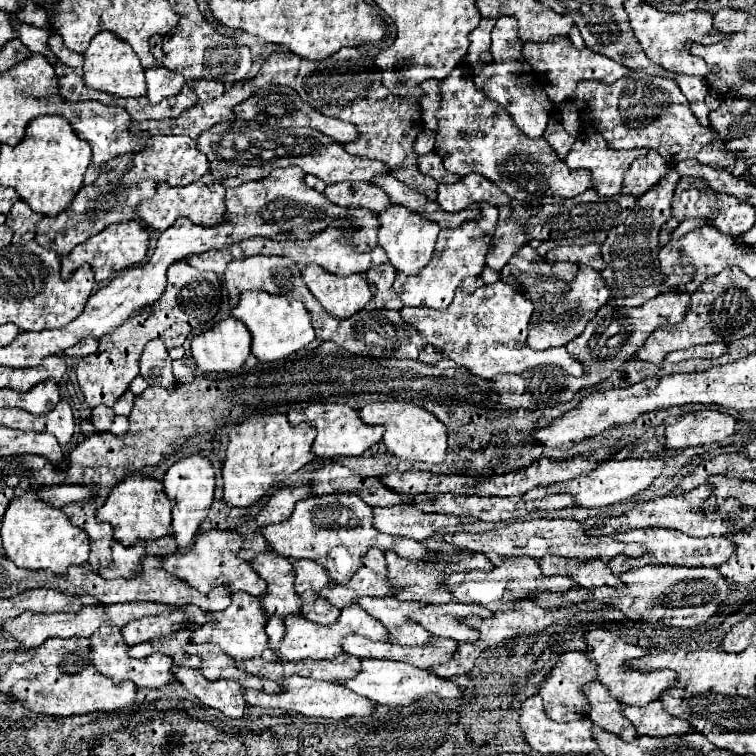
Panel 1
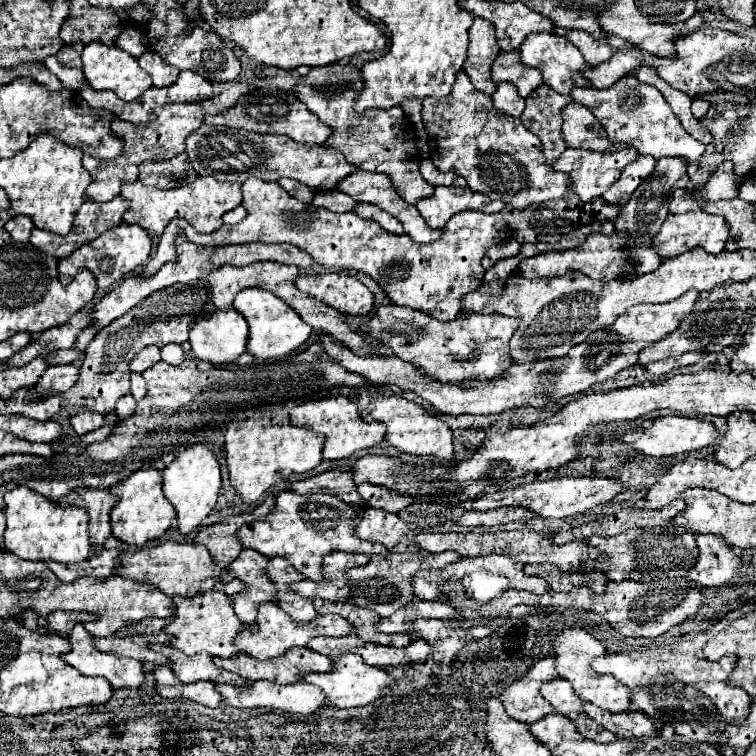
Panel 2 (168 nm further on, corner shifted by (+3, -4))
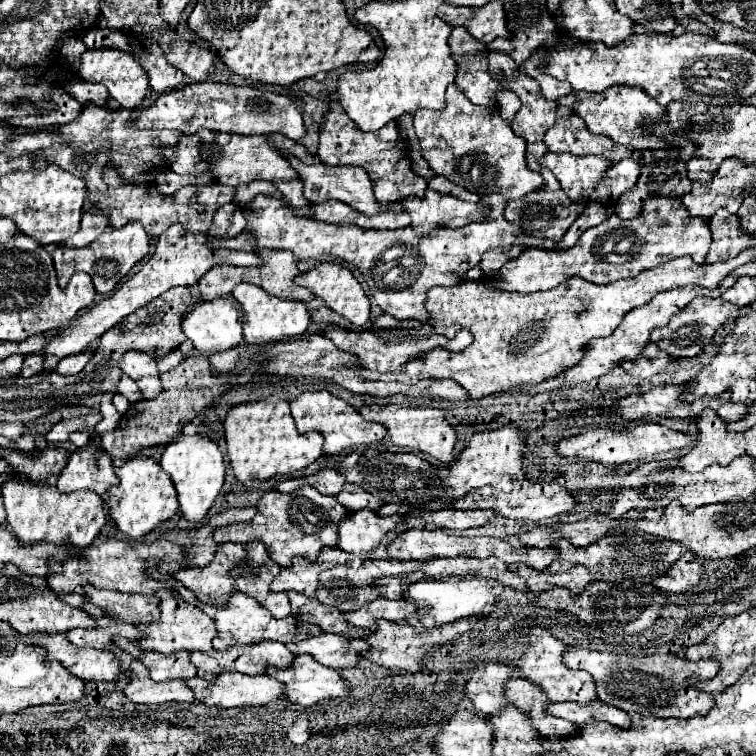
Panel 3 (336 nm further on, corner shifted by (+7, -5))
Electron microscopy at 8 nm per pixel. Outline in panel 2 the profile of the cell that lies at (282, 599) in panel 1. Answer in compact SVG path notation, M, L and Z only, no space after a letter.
M244 548L240 556L226 568L224 582L238 578L246 584L246 588L240 594L230 596L236 616L242 622L252 624L256 620L258 604L272 602L276 596L276 588L266 576L266 564L268 564L266 556L262 556L256 550Z

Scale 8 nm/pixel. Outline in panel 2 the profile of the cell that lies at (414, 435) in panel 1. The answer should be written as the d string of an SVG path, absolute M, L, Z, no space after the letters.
M390 396L390 398L376 398L372 400L364 410L362 410L362 418L366 422L382 422L386 424L388 432L386 432L386 440L408 454L418 454L418 456L436 456L440 460L452 460L454 456L454 440L452 440L452 430L450 426L440 420L434 414L428 414L422 406L398 398L398 396Z

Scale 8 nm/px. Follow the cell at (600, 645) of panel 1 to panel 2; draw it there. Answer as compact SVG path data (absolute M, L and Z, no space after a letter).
M570 628L570 630L564 630L562 634L558 634L550 644L554 648L556 674L558 674L558 678L564 678L564 680L568 680L572 684L572 690L576 690L576 696L580 696L584 702L592 702L592 704L596 704L596 706L600 706L602 710L608 710L608 712L624 712L624 710L632 708L630 692L628 692L626 686L616 682L614 676L596 674L590 668L592 658L608 654L604 644L594 640L592 634L588 634L582 628Z

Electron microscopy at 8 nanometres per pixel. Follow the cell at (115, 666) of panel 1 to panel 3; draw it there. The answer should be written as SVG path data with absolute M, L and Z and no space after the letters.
M66 633L54 635L52 639L40 641L48 649L48 657L60 661L72 675L82 681L108 681L114 683L120 677L120 661L112 651L98 649L78 649L74 647Z

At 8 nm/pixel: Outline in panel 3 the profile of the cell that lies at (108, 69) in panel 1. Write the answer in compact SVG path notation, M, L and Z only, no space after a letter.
M88 49L80 57L80 77L90 83L102 83L108 87L110 97L120 103L124 109L134 109L142 103L142 99L148 93L148 75L146 71L134 61L130 53L118 51L118 49Z

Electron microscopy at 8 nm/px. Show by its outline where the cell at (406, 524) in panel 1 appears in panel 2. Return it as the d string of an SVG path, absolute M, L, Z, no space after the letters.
M366 508L360 524L356 526L356 536L368 542L380 542L386 548L394 548L402 534L406 534L406 522L402 522L396 514L388 514L384 510Z

